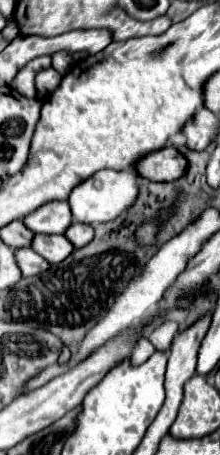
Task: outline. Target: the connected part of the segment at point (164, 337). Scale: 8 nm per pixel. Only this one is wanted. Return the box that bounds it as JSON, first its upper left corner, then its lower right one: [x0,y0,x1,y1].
[148,320,178,354]

